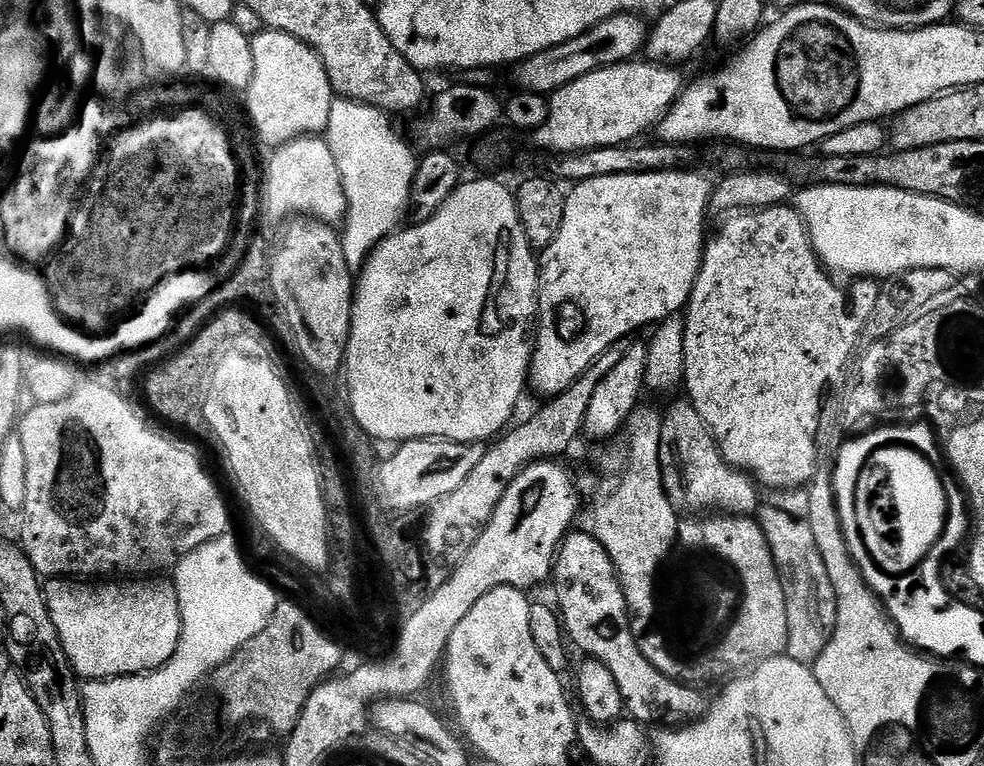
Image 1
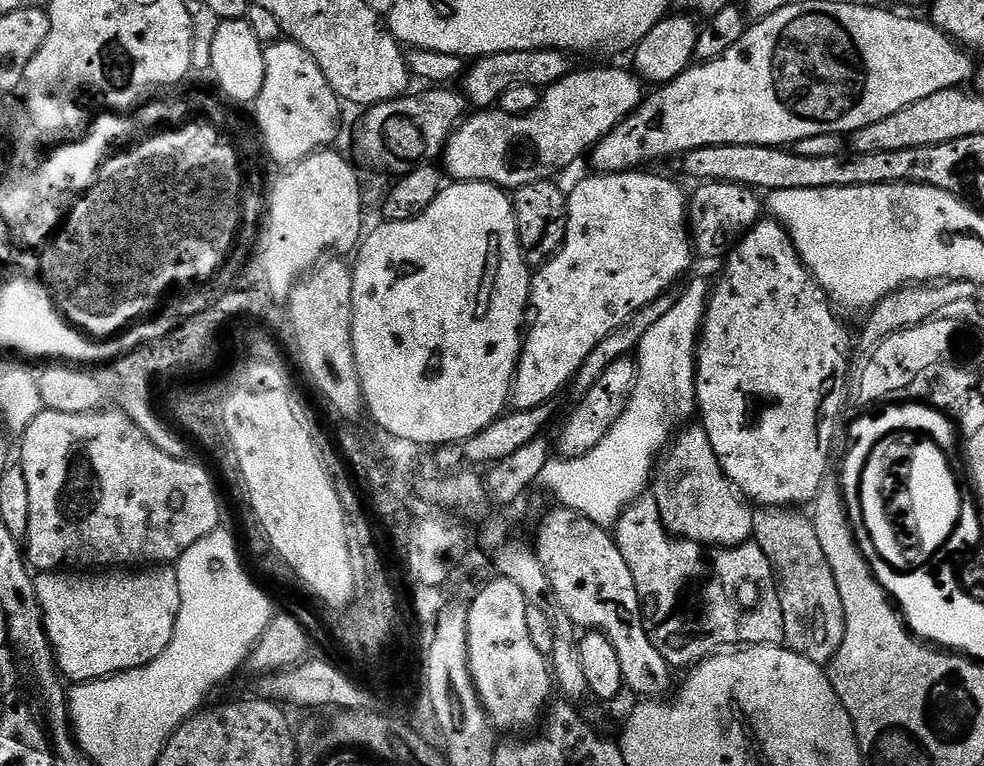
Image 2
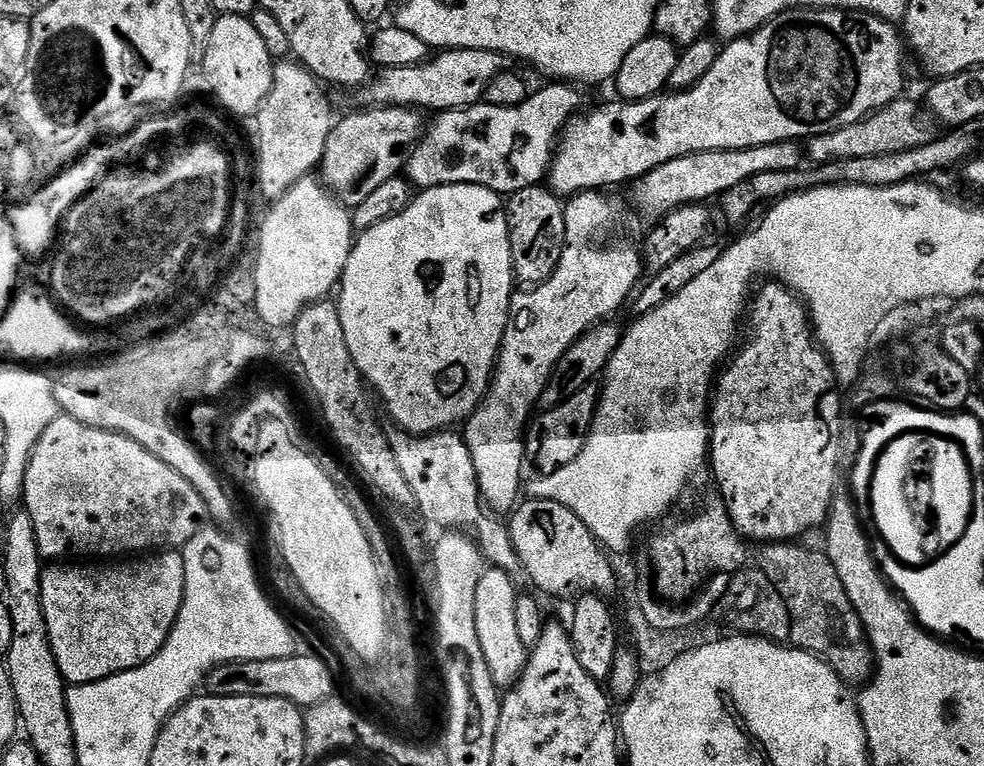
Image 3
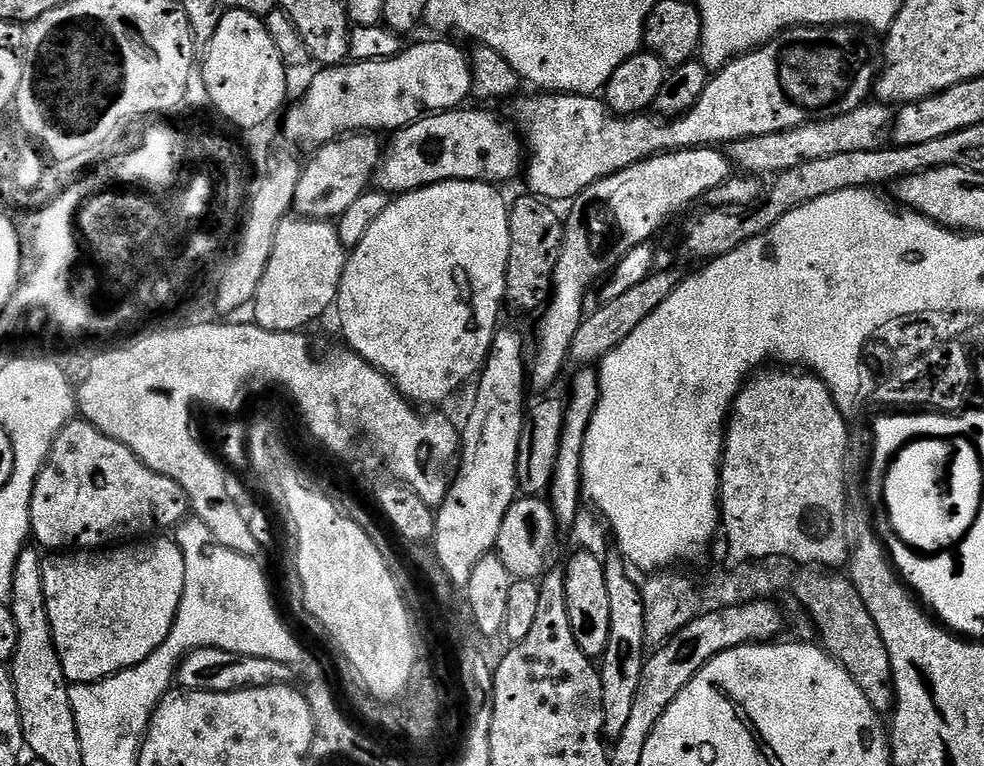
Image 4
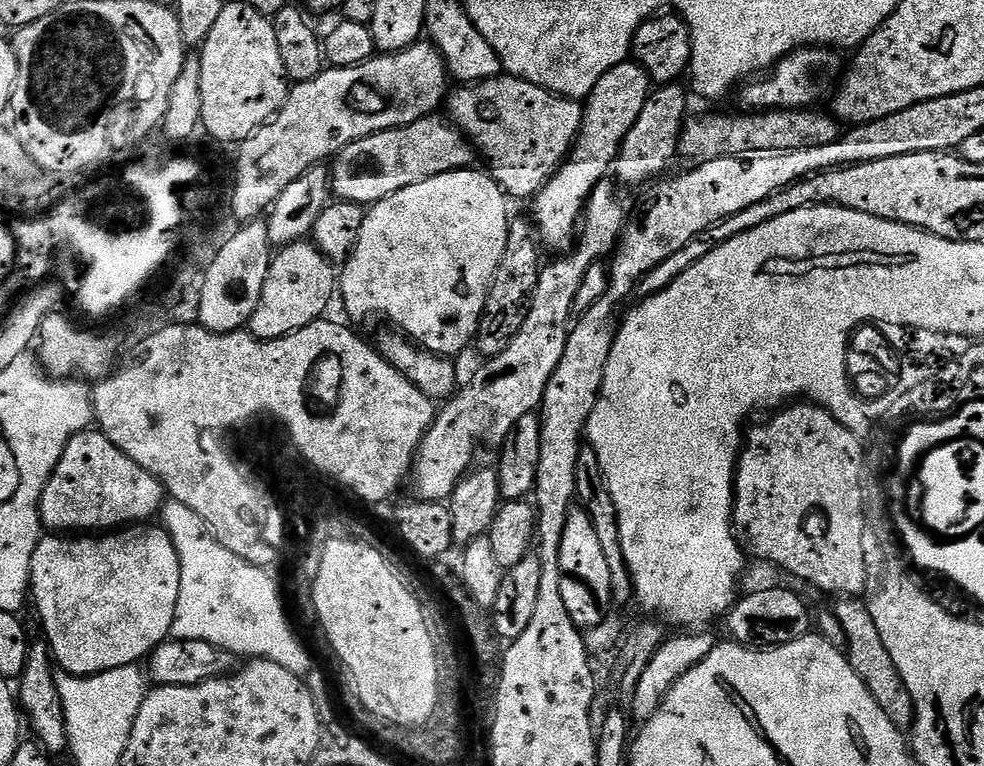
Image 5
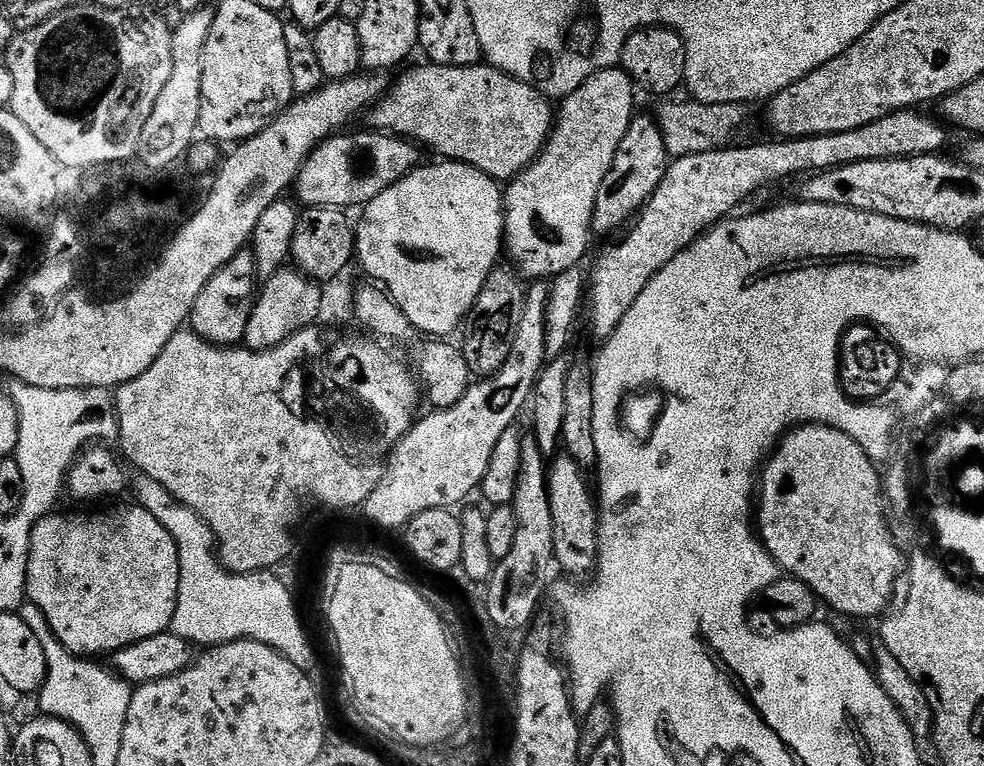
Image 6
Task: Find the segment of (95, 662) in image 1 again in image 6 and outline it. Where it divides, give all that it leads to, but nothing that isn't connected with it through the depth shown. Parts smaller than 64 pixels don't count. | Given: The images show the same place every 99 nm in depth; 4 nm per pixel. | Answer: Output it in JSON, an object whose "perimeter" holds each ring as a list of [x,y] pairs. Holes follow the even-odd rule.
{"perimeter":[[[132,502],[129,508],[112,508],[109,512],[100,512],[97,516],[56,516],[49,514],[34,526],[32,532],[32,541],[30,542],[28,558],[28,576],[26,590],[28,596],[34,603],[40,607],[40,612],[45,616],[47,627],[51,628],[52,633],[60,639],[60,645],[66,650],[70,650],[72,655],[81,658],[100,658],[105,654],[111,654],[130,646],[134,642],[142,642],[142,638],[150,638],[154,634],[162,634],[169,631],[174,618],[174,610],[178,602],[178,586],[180,585],[180,559],[178,558],[178,546],[174,538],[150,514],[150,510],[140,507],[139,503]]]}

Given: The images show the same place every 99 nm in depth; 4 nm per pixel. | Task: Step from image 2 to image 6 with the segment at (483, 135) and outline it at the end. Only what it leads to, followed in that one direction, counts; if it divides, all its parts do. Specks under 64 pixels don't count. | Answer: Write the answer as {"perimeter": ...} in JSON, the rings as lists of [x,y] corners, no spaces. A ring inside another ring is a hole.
{"perimeter":[[[363,131],[356,132],[353,136],[344,136],[348,134],[333,135],[313,150],[311,156],[308,157],[308,161],[302,166],[302,170],[296,175],[294,185],[294,193],[296,192],[297,196],[295,199],[301,205],[304,203],[303,207],[305,209],[338,208],[353,210],[352,208],[356,207],[359,209],[361,206],[367,206],[374,198],[378,198],[378,194],[382,194],[382,190],[390,190],[390,186],[394,186],[394,182],[398,182],[406,174],[410,174],[414,168],[421,167],[421,149],[413,144],[411,140],[403,140],[402,137],[387,132]]]}

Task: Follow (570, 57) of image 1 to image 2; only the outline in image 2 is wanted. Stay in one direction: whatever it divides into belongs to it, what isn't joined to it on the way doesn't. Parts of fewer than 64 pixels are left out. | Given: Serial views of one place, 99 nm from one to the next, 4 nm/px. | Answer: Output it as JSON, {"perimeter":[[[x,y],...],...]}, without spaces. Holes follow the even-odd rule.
{"perimeter":[[[539,48],[533,52],[514,50],[499,52],[493,56],[482,56],[473,59],[465,71],[462,77],[462,92],[467,103],[471,107],[473,104],[473,109],[488,110],[499,101],[502,94],[506,94],[506,90],[510,90],[510,86],[534,86],[543,90],[558,82],[570,71],[568,60],[569,57],[565,53],[554,48]]]}

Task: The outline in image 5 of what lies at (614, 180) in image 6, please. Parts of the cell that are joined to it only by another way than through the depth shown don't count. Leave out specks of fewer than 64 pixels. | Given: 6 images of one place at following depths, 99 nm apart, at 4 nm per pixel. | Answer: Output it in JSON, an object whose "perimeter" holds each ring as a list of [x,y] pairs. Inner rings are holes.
{"perimeter":[[[679,83],[665,84],[648,93],[648,101],[646,106],[642,106],[642,114],[638,114],[638,122],[630,126],[630,134],[626,134],[620,143],[620,153],[616,155],[614,176],[616,172],[615,179],[620,184],[644,184],[652,179],[655,181],[665,175],[663,172],[667,170],[668,163],[677,159],[680,130],[689,115],[688,96],[680,87]]]}

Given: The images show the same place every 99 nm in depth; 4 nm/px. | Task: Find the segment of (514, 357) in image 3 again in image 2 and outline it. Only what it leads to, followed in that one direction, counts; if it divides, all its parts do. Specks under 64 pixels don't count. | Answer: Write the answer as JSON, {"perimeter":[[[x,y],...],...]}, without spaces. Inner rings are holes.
{"perimeter":[[[633,170],[631,172],[614,172],[611,174],[592,174],[589,180],[584,180],[577,186],[573,192],[567,193],[568,198],[568,229],[566,238],[559,252],[548,261],[547,264],[539,265],[538,271],[532,276],[532,294],[530,297],[531,317],[530,327],[527,329],[524,338],[524,347],[520,350],[520,360],[516,364],[516,377],[512,379],[512,395],[510,404],[513,409],[525,412],[534,406],[543,404],[546,400],[556,400],[559,392],[563,388],[569,387],[570,381],[575,377],[576,371],[586,362],[590,350],[602,342],[614,330],[618,330],[632,316],[642,311],[644,307],[650,306],[660,295],[673,291],[674,286],[688,272],[688,267],[694,261],[693,242],[690,239],[688,226],[688,206],[689,201],[686,199],[686,192],[679,188],[672,180],[663,180],[660,176],[651,176],[648,170]]]}

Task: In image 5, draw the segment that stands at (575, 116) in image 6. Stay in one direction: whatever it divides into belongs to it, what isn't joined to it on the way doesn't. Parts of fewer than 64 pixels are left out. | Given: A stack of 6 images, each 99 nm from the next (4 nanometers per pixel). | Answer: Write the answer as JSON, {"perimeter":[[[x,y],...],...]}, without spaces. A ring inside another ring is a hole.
{"perimeter":[[[635,62],[619,64],[600,76],[598,86],[594,86],[583,105],[584,117],[580,134],[576,137],[568,159],[548,180],[546,186],[542,186],[542,190],[530,204],[531,219],[540,233],[540,243],[547,251],[549,248],[554,252],[552,254],[565,254],[573,250],[578,225],[592,189],[609,175],[610,169],[615,165],[616,155],[620,153],[620,143],[624,141],[626,134],[630,134],[630,126],[638,122],[638,114],[642,114],[642,106],[646,106],[648,93],[653,88],[646,70],[642,70],[642,66]]]}

